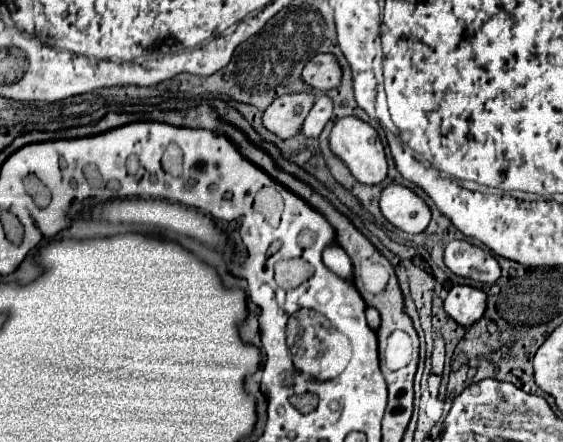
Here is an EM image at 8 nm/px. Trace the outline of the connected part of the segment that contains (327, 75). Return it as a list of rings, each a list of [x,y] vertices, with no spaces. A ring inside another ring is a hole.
[[[330,53],[314,55],[302,69],[302,81],[310,85],[314,91],[330,91],[338,87],[340,77],[340,65]]]

